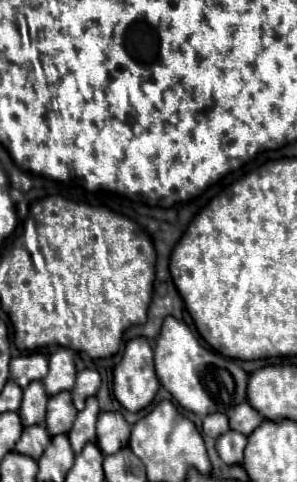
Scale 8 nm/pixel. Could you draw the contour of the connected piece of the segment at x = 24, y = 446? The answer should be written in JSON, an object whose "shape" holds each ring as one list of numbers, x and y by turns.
{"shape":[[28,426,24,428,20,442,16,444,16,452,28,454,30,458,38,460,40,454,46,450,48,442,50,442,50,434,44,426]]}

